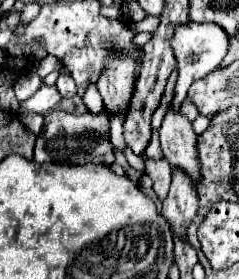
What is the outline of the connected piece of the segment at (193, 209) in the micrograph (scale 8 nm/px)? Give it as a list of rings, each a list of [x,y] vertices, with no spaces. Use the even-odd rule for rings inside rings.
[[[179,168],[173,170],[173,182],[169,196],[163,200],[163,216],[177,230],[177,234],[185,234],[193,216],[197,214],[197,188],[195,182]]]

